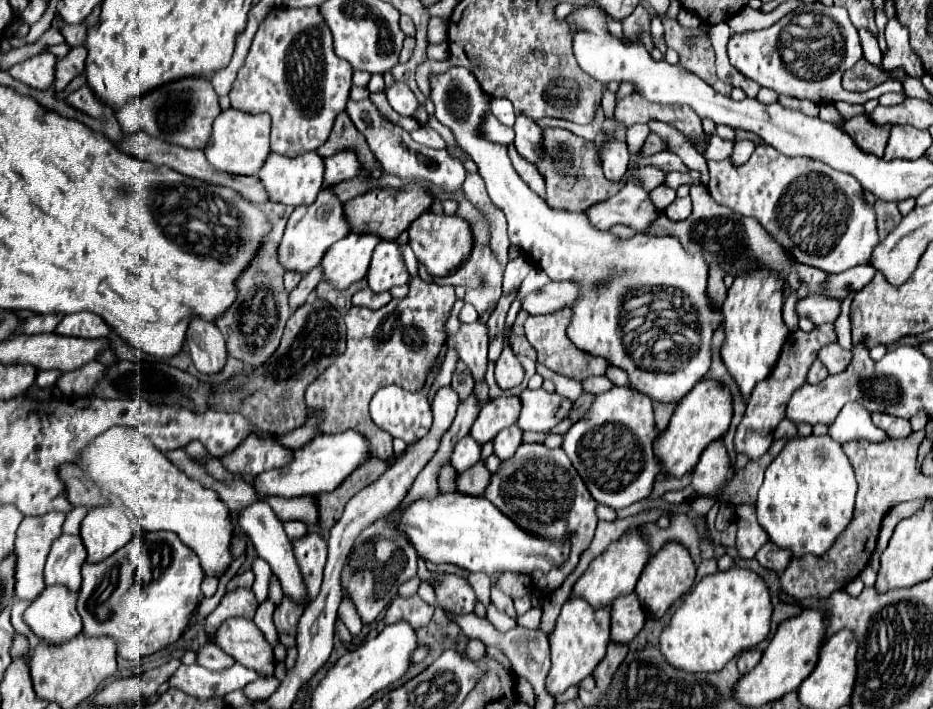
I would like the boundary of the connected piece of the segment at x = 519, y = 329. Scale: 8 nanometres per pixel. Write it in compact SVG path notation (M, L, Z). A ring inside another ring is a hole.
M523 309L517 313L517 319L515 319L515 323L513 323L513 337L509 337L509 341L511 341L511 347L513 347L513 351L515 351L517 355L527 355L527 357L535 359L535 357L537 357L537 351L529 345L525 333L523 333L523 323L525 323L527 317L529 317L529 315L525 315Z

